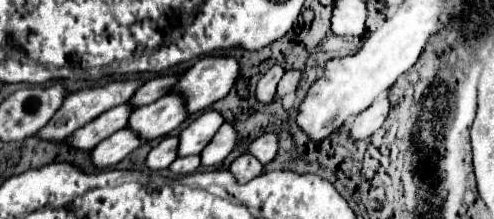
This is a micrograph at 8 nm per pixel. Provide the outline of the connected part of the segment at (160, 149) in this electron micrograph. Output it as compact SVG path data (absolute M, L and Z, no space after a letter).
M176 137L162 139L156 147L150 149L150 153L146 157L146 167L152 169L152 171L166 169L170 165L170 161L176 159L176 149L178 149L178 139Z

